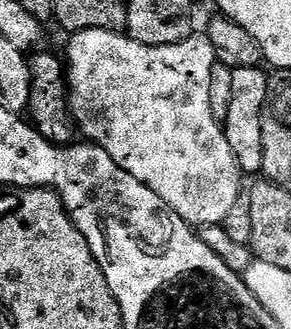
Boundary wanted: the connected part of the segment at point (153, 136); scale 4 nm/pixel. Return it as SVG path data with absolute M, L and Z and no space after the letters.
M81 29L78 33L72 34L68 38L69 46L63 52L63 64L67 70L67 90L69 92L69 113L73 117L73 124L79 130L86 142L98 145L123 171L135 175L139 183L151 187L159 199L172 213L178 213L188 225L194 227L204 227L207 225L219 225L228 222L229 212L237 205L237 200L242 200L241 180L243 174L239 163L235 163L235 155L231 155L231 143L227 143L222 122L213 118L211 111L211 71L217 66L217 56L215 47L211 47L208 36L194 35L183 39L174 45L164 45L163 47L151 47L150 45L140 45L138 41L133 41L121 31L112 29Z

